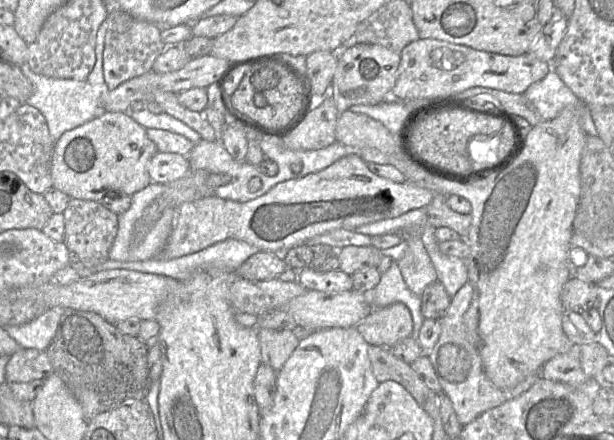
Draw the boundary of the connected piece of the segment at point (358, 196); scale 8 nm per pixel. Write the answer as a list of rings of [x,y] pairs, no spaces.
[[[350,151],[321,171],[278,183],[264,195],[247,202],[225,200],[212,194],[181,204],[176,211],[175,225],[171,234],[156,258],[174,259],[193,254],[226,239],[245,241],[260,251],[285,253],[295,246],[305,245],[310,238],[335,229],[353,231],[365,224],[396,218],[410,210],[424,208],[431,203],[434,194],[430,189],[409,181],[396,183],[373,174],[368,169],[367,163],[357,153]]]

